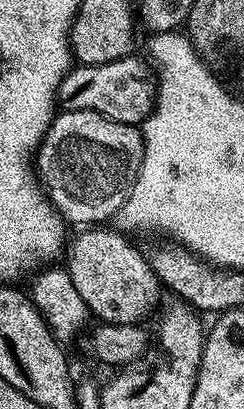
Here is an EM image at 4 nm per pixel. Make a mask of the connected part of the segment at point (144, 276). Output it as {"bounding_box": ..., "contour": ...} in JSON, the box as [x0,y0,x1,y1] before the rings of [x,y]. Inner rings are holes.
{"bounding_box":[65,226,165,324],"contour":[[[91,226],[79,237],[70,241],[65,252],[65,269],[73,280],[73,285],[84,298],[90,315],[102,321],[104,324],[143,324],[146,316],[159,304],[159,295],[164,295],[165,289],[159,283],[157,274],[151,268],[150,259],[146,255],[142,256],[124,233],[111,226]]]}

